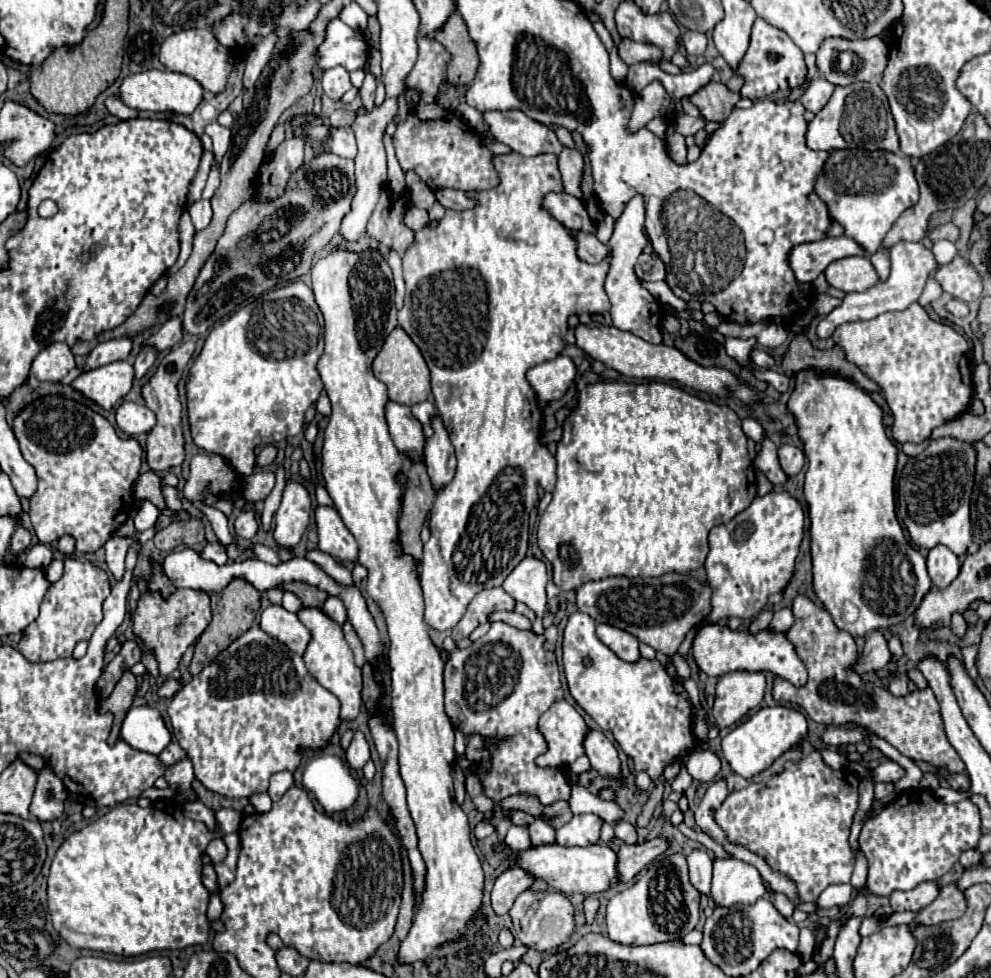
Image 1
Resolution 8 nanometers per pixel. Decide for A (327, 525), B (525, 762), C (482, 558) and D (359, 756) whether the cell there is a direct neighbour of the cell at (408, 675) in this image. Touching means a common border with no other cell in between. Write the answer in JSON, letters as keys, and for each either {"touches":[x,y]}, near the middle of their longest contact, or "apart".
{"A":{"touches":[349,531]},"B":{"touches":[444,697]},"C":{"touches":[422,595]},"D":"apart"}

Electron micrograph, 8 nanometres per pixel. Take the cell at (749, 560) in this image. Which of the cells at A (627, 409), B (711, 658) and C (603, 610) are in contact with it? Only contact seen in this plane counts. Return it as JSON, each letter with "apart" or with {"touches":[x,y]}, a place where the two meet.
{"A":{"touches":[724,523]},"B":{"touches":[710,622]},"C":{"touches":[709,601]}}

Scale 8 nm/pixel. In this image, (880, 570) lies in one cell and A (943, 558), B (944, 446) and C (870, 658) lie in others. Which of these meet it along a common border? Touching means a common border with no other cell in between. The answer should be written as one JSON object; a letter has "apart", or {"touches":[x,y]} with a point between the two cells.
{"A":{"touches":[927,572]},"B":{"touches":[912,545]},"C":{"touches":[873,631]}}

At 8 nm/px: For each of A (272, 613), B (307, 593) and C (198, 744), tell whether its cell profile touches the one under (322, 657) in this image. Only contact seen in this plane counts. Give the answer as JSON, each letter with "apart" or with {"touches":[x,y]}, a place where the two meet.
{"A":{"touches":[307,629]},"B":{"touches":[313,606]},"C":{"touches":[322,685]}}

